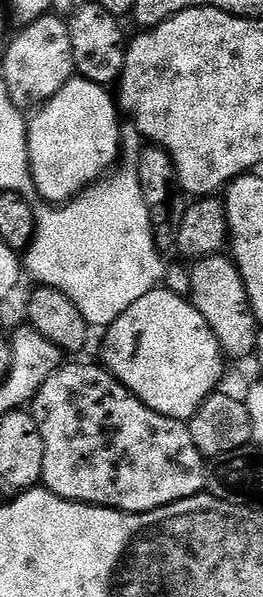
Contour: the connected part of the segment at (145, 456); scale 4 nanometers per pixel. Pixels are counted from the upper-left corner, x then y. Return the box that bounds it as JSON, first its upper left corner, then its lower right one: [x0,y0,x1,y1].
[31,364,207,513]

